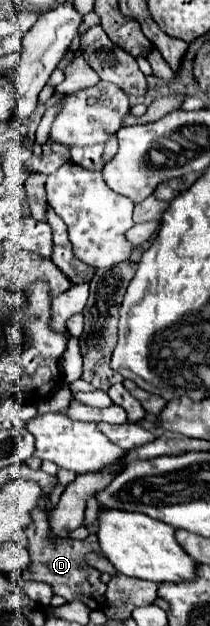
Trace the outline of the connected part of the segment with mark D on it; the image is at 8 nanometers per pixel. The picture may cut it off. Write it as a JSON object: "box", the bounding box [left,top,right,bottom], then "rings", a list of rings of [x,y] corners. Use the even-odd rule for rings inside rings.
{"box":[25,525,107,609],"rings":[[[33,525],[25,531],[25,537],[29,541],[29,557],[31,557],[31,567],[29,567],[29,579],[33,581],[43,581],[47,585],[51,585],[55,595],[65,597],[67,601],[79,599],[79,601],[91,601],[91,597],[97,597],[97,607],[103,609],[105,607],[105,591],[107,587],[101,583],[101,573],[91,567],[87,563],[87,553],[97,553],[99,557],[105,557],[105,553],[99,547],[97,535],[89,535],[85,541],[75,541],[75,539],[63,539],[59,545],[51,545],[47,541],[47,531],[45,537],[39,535],[39,529],[35,529]],[[83,593],[83,597],[79,597]]]}

